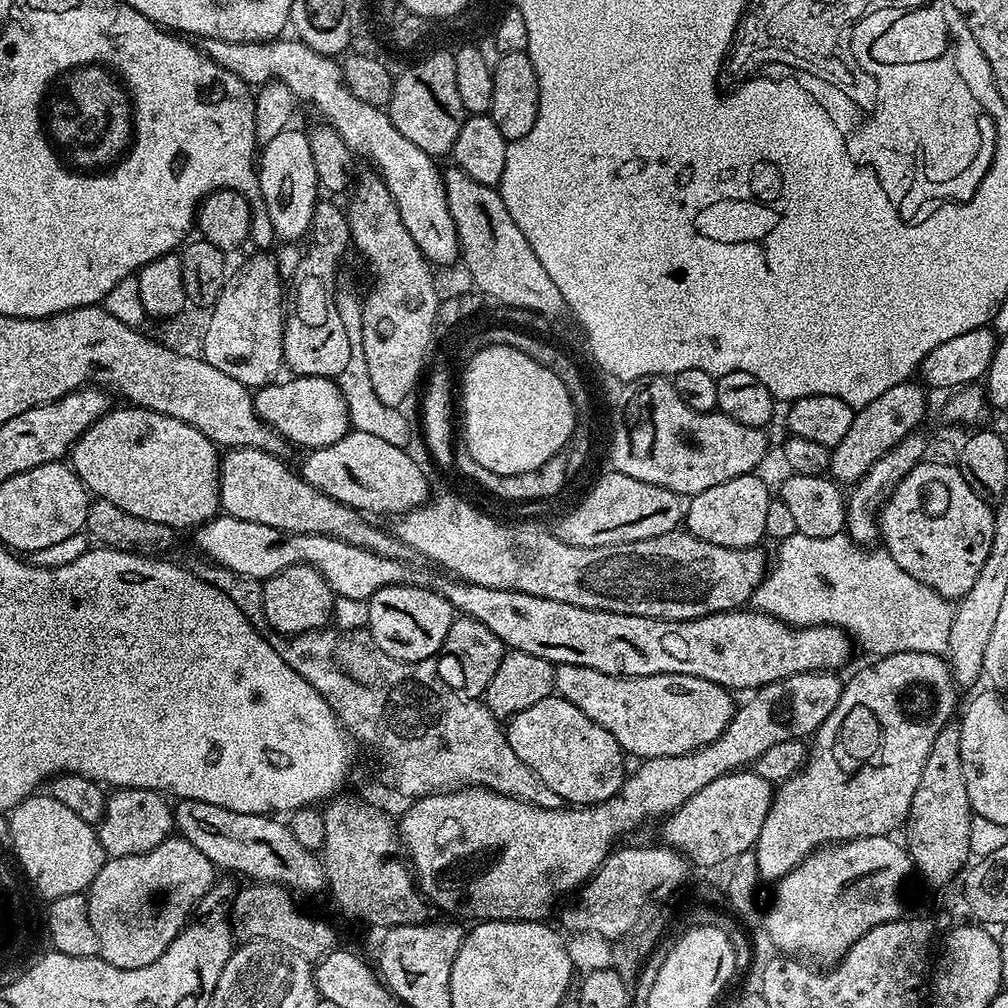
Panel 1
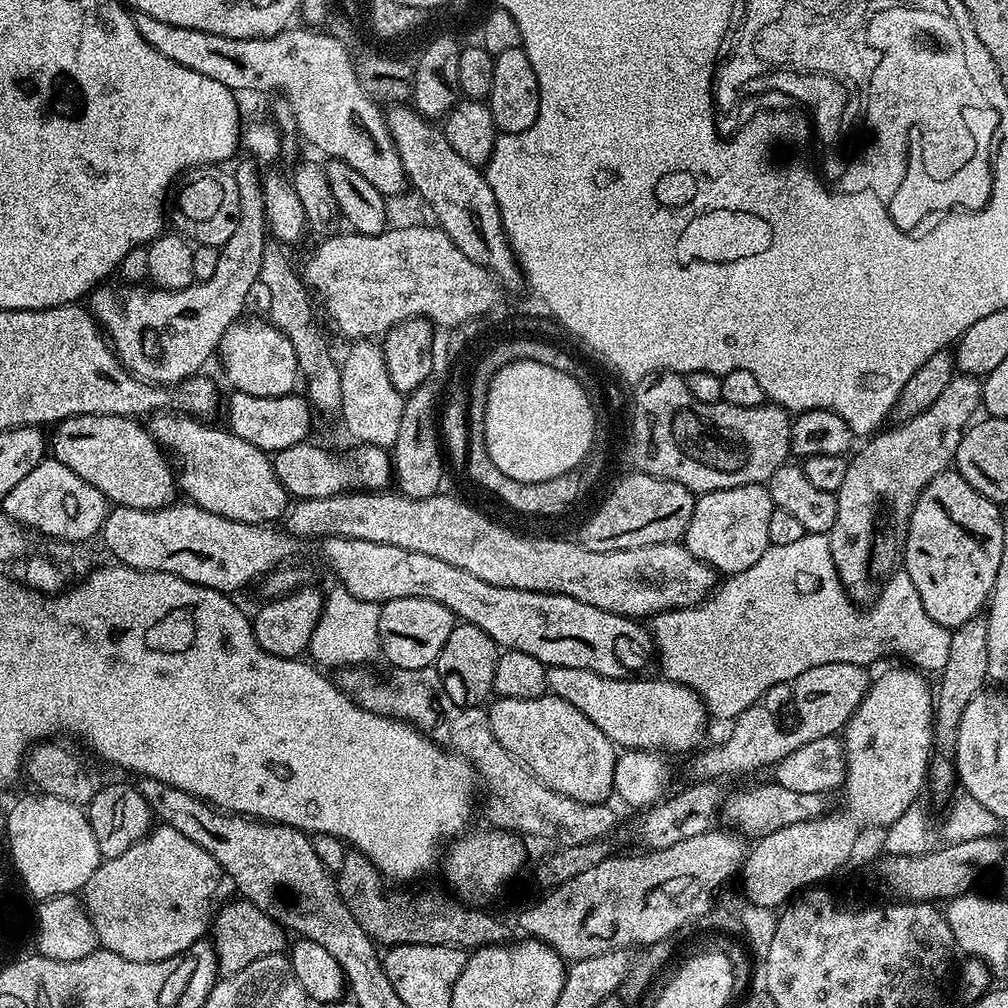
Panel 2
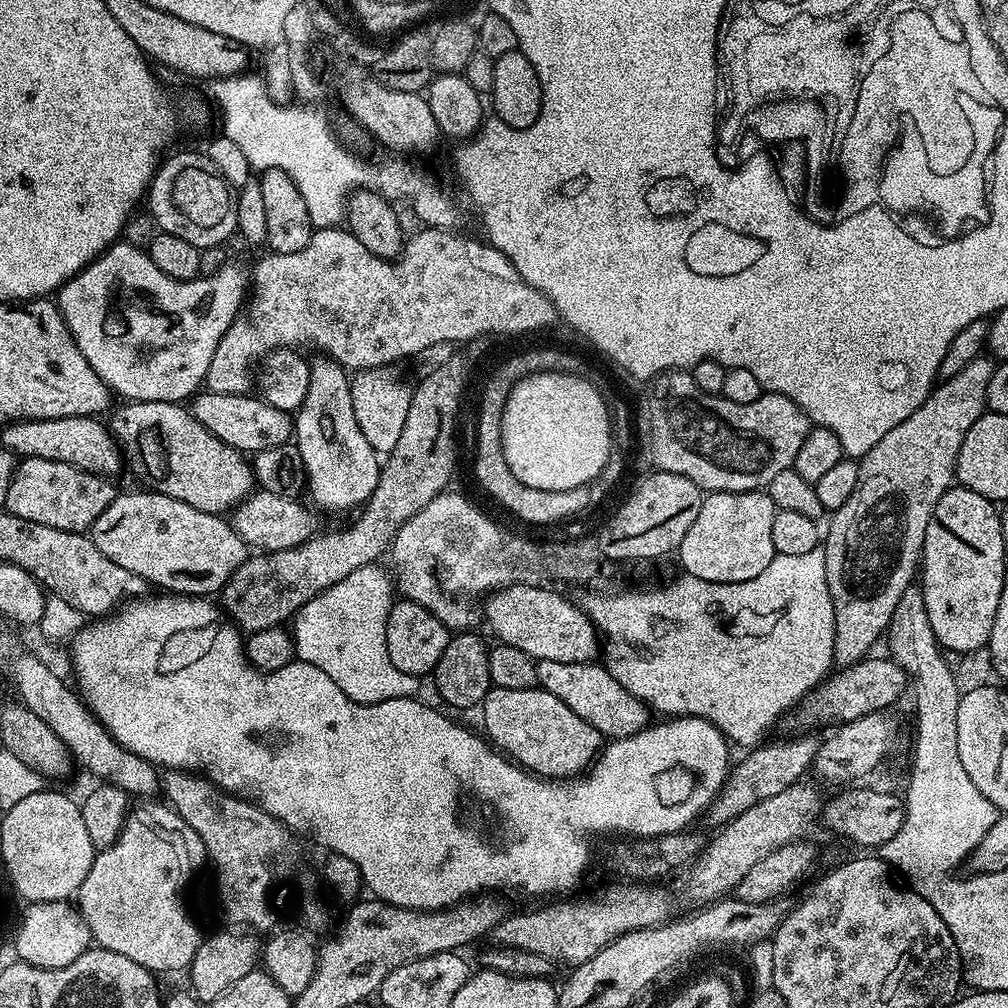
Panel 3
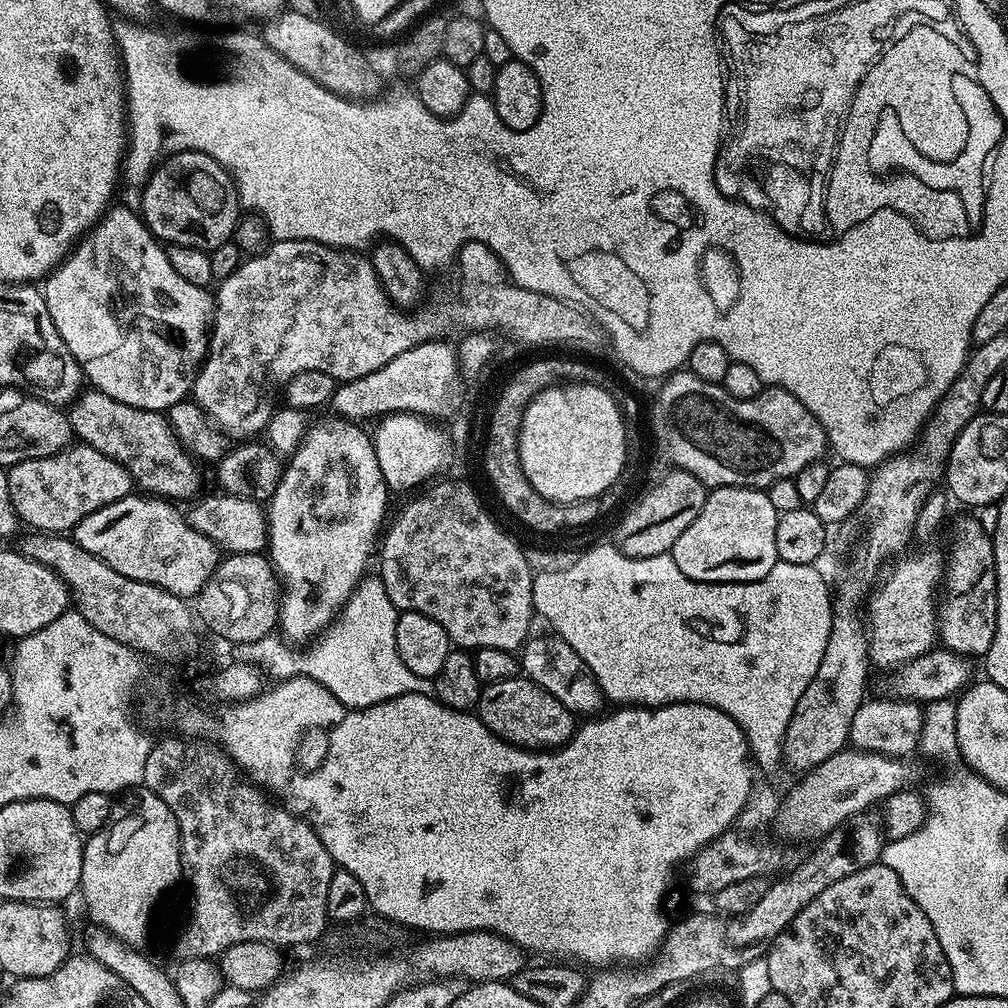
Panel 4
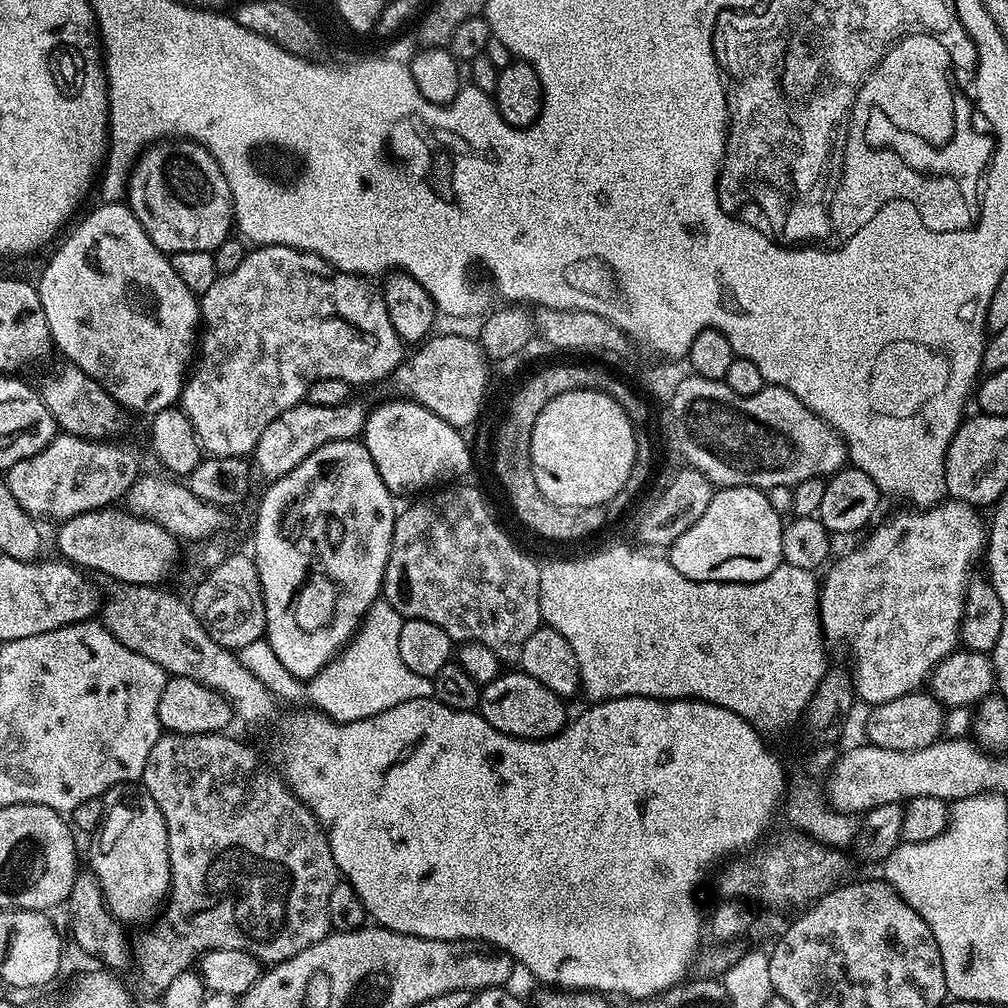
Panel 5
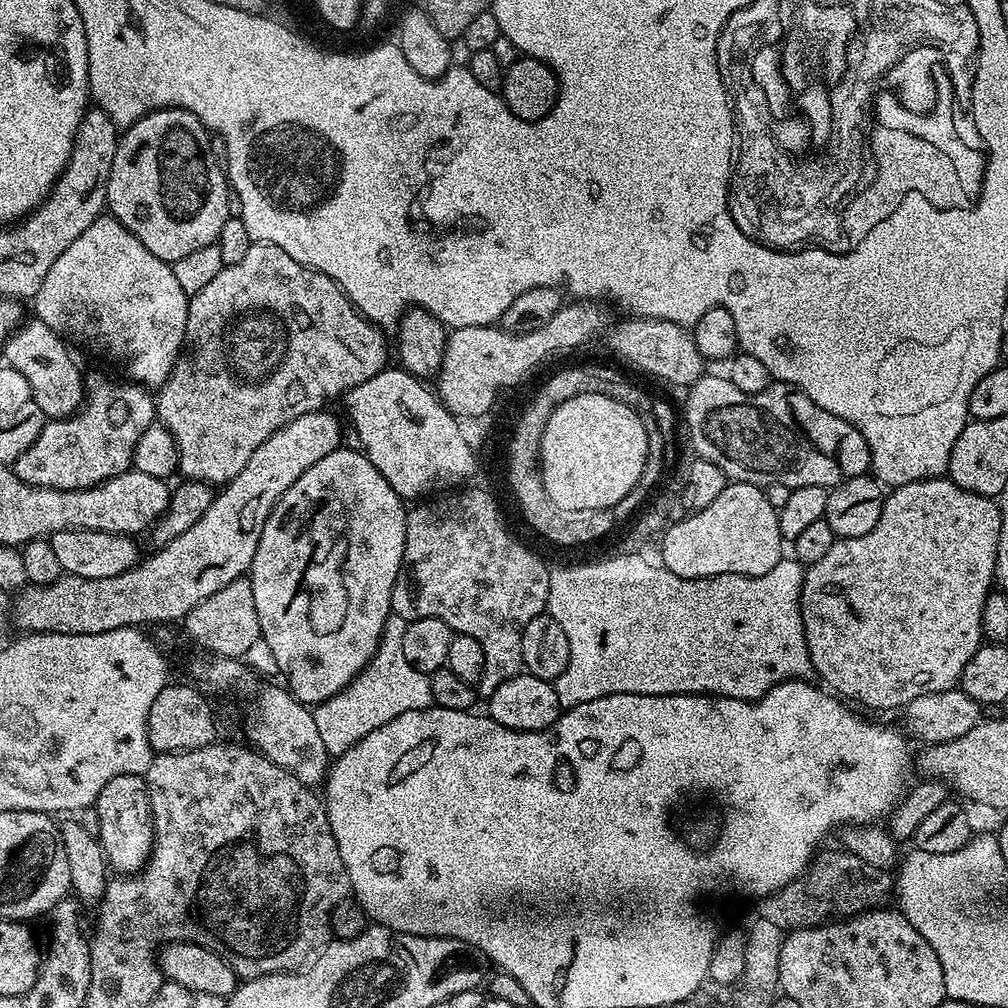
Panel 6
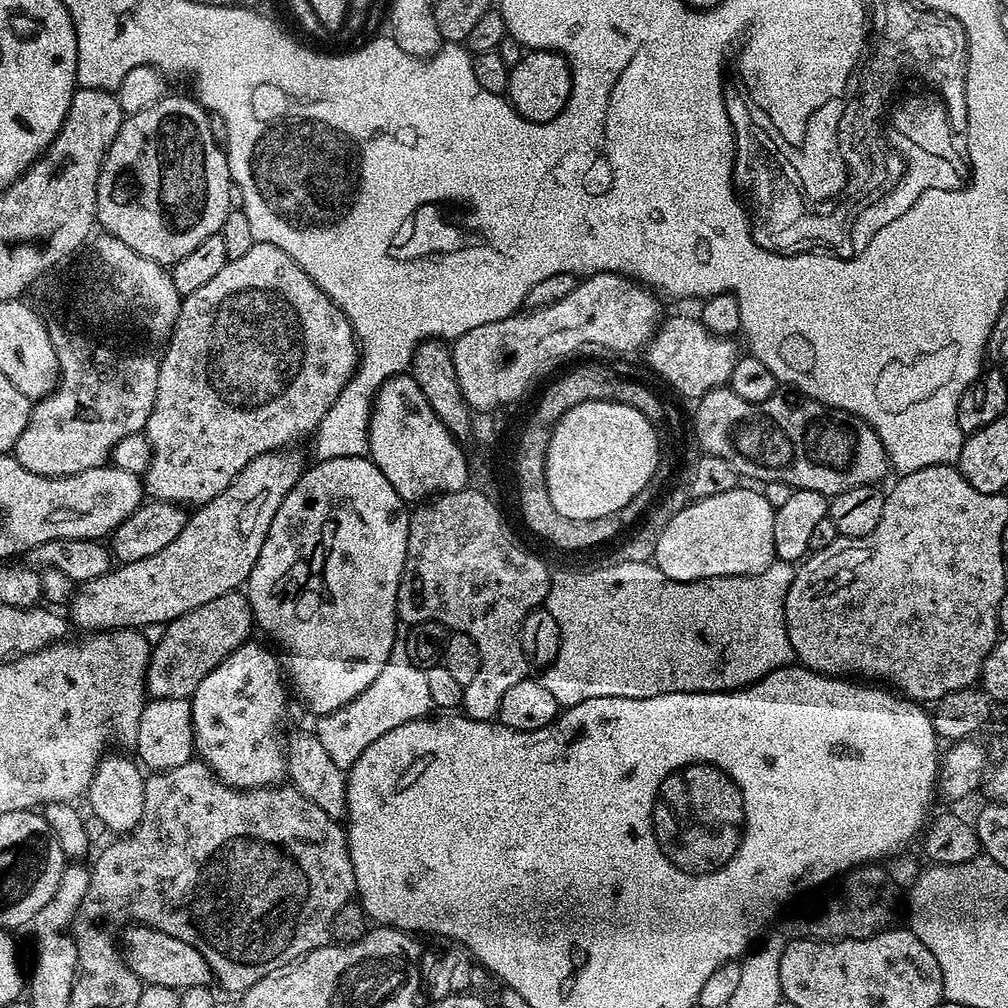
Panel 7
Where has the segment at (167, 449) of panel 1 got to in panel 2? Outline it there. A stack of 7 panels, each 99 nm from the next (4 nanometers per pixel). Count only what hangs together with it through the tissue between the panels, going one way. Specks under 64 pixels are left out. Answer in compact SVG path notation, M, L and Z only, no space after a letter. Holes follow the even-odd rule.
M71 416L55 425L50 452L62 466L70 466L78 478L90 482L105 500L121 508L167 508L178 496L178 476L168 465L165 449L139 419L131 416Z

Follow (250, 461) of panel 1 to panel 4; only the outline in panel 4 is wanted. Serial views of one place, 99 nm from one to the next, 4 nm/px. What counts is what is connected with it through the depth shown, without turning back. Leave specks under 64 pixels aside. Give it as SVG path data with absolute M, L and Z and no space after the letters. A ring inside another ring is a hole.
M95 390L81 391L67 413L75 439L89 444L98 454L106 454L106 458L114 458L139 487L140 484L144 487L141 489L145 493L172 502L191 501L197 495L200 468L165 413L126 406L126 402L118 402Z

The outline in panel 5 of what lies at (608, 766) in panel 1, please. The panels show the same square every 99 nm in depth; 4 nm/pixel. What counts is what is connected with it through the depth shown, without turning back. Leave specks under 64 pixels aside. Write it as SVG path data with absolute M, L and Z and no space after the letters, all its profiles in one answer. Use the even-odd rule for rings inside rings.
M522 670L515 671L505 671L497 680L481 687L480 717L490 722L494 730L523 740L545 740L558 735L570 720L570 715L564 709L565 701L554 694L554 690L542 686L538 678L530 678Z

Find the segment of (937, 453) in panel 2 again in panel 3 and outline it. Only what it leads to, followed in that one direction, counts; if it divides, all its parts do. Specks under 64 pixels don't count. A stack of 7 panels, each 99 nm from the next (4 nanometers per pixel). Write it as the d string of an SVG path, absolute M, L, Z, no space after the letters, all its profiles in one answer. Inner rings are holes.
M991 355L976 356L970 366L937 383L922 406L918 406L906 422L898 422L894 430L888 431L865 456L859 457L858 486L854 486L854 494L850 494L850 498L846 498L846 502L831 513L832 521L828 528L826 524L826 535L822 540L826 586L834 606L832 659L837 665L857 664L875 649L872 647L876 639L887 633L898 598L902 598L902 594L917 579L926 526L935 517L938 498L942 498L942 494L946 494L956 480L956 459L958 450L962 450L966 430L978 422L988 407L990 378L994 378L996 365L997 361Z

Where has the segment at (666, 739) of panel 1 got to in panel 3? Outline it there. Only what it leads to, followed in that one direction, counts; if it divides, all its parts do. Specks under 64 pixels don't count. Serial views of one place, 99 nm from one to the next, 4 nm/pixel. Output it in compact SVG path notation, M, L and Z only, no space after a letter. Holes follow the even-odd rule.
M537 660L536 669L539 687L545 688L554 698L559 698L578 714L594 730L600 732L601 737L621 740L630 734L638 734L643 728L647 728L650 723L650 712L646 705L630 690L626 690L618 681L608 673L608 669L600 662L552 662L550 660Z

